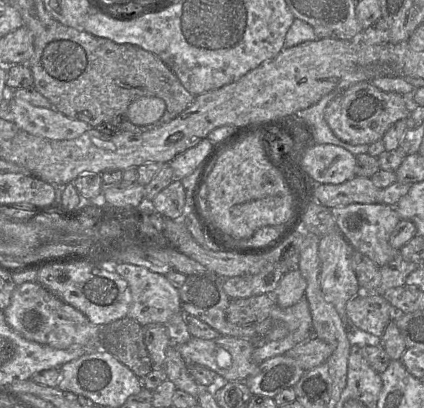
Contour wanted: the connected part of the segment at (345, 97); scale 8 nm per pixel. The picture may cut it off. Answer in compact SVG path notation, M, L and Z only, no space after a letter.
M371 81L351 85L330 101L324 111L324 119L335 136L351 145L370 145L381 140L394 123L407 117L408 108L403 94L380 90Z

